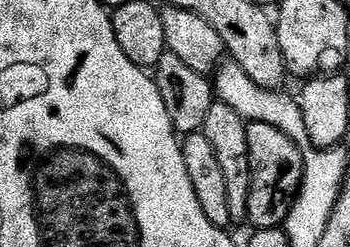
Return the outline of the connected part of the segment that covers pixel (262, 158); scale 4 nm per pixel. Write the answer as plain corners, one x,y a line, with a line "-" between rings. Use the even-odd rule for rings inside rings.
250,121
245,130
249,152
248,224
253,224
254,230
280,229
301,190
301,182
305,180
305,161
299,147
294,141
287,139
287,135
279,131
279,127
271,127
271,123

